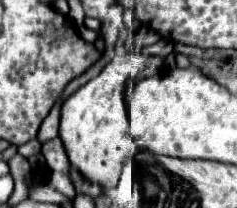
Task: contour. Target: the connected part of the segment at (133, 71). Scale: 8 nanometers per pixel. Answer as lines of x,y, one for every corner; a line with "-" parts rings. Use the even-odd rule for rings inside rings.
130,33
120,37
121,42
116,42
114,47
115,57
119,59
109,62
99,76
95,76
93,80
83,84
79,90
75,90
63,102
63,108
61,108
59,138
65,144
69,162
75,164
85,178
89,178
91,182
97,182
103,188
117,186
123,172
123,160
133,158
139,150
133,138
129,138
129,126
127,126
125,92
129,88
129,80
135,83
163,72
161,70
163,58
141,54
137,48
131,50
131,39

